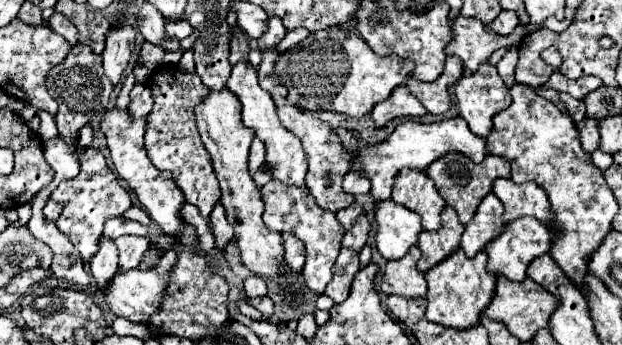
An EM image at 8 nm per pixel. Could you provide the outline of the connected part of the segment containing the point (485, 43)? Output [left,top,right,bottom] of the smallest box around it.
[446,16,524,72]

